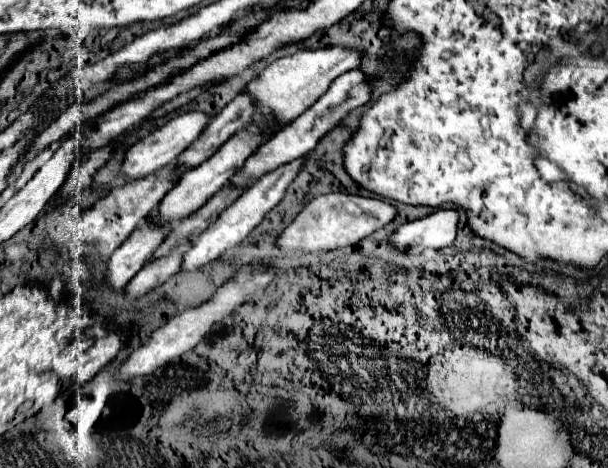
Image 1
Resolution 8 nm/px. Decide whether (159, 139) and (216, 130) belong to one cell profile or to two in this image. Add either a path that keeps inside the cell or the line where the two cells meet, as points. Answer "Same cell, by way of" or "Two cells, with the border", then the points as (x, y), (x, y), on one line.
Two cells, with the border (173, 167), (176, 164), (177, 157), (199, 138), (199, 135), (209, 124), (210, 118)

